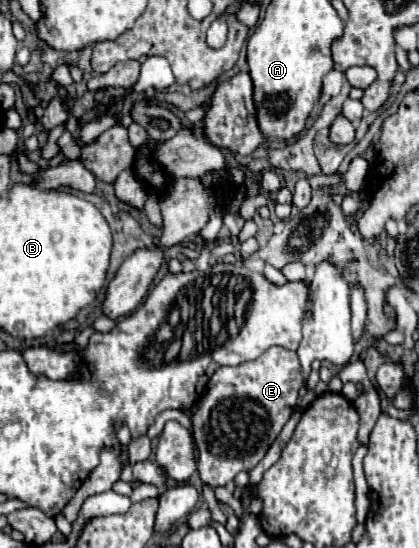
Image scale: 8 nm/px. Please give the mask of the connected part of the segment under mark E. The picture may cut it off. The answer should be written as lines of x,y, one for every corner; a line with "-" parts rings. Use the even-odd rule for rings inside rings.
270,347
260,359
236,367
218,367
198,401
196,413
190,417
202,483
212,489
224,487
240,471
254,469
296,409
302,385
304,375
296,351
284,347

